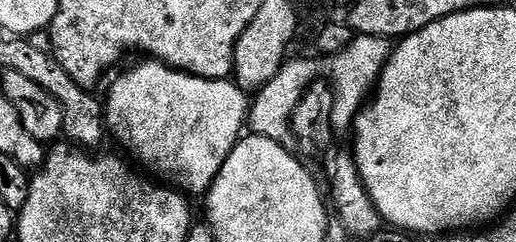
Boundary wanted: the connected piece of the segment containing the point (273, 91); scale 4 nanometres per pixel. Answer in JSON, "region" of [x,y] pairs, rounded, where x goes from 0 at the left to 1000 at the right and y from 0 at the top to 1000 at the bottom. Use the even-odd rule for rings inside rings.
{"region":[[[694,140],[671,207],[636,248],[612,256],[607,240],[562,236],[545,277],[545,293],[512,364],[496,376],[479,475],[481,533],[512,570],[531,570],[537,587],[550,591],[552,566],[556,574],[562,566],[568,467],[579,413],[587,413],[599,360],[628,314],[645,364],[643,533],[674,541],[709,434],[711,409],[725,384],[731,326],[754,260],[756,211],[752,202],[715,207],[715,190],[719,190],[719,161]]]}

